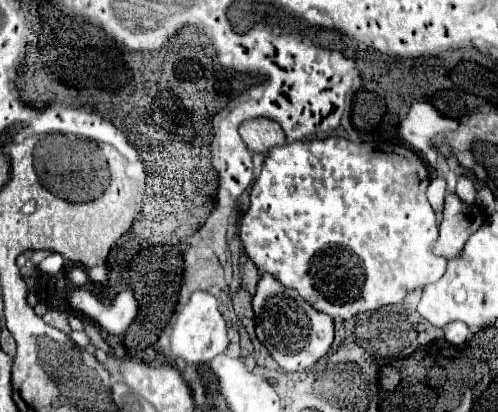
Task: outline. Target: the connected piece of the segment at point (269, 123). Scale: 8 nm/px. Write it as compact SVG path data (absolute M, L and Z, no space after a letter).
M266 117L244 121L240 125L240 135L244 143L248 145L248 149L256 153L266 153L272 147L286 143L286 135L282 127L276 121L266 119Z

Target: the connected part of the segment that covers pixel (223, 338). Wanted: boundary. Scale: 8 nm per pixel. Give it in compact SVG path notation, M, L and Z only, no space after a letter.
M194 291L186 307L178 313L178 319L172 327L170 343L174 355L184 359L188 365L204 365L212 361L216 355L220 355L224 351L224 343L227 342L227 325L218 311L216 297L206 291Z

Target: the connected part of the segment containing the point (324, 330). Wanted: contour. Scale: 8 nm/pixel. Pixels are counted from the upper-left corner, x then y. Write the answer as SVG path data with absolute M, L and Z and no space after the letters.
M270 275L260 277L252 307L256 313L256 335L284 371L294 373L310 369L330 351L334 341L332 317L312 309L296 291L280 287Z

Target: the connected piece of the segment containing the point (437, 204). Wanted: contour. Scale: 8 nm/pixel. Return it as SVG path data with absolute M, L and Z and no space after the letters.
M434 177L428 185L428 201L430 201L432 209L436 211L436 215L442 213L444 195L446 195L446 181L442 177Z

